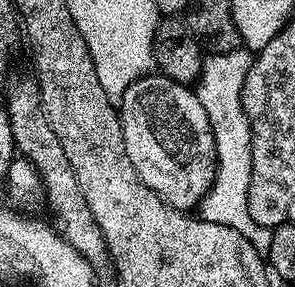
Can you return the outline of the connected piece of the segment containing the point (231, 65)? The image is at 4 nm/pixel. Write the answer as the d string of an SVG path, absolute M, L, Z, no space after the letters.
M242 46L235 51L208 53L204 57L202 74L195 84L195 93L209 117L210 130L214 136L215 176L210 190L206 192L206 196L200 204L199 214L202 219L213 222L215 225L225 225L237 230L237 234L249 238L253 250L257 250L260 254L266 254L271 245L272 229L254 222L252 214L249 213L248 204L249 182L252 178L252 146L251 123L243 106L243 88L244 80L248 76L253 60L251 50Z

